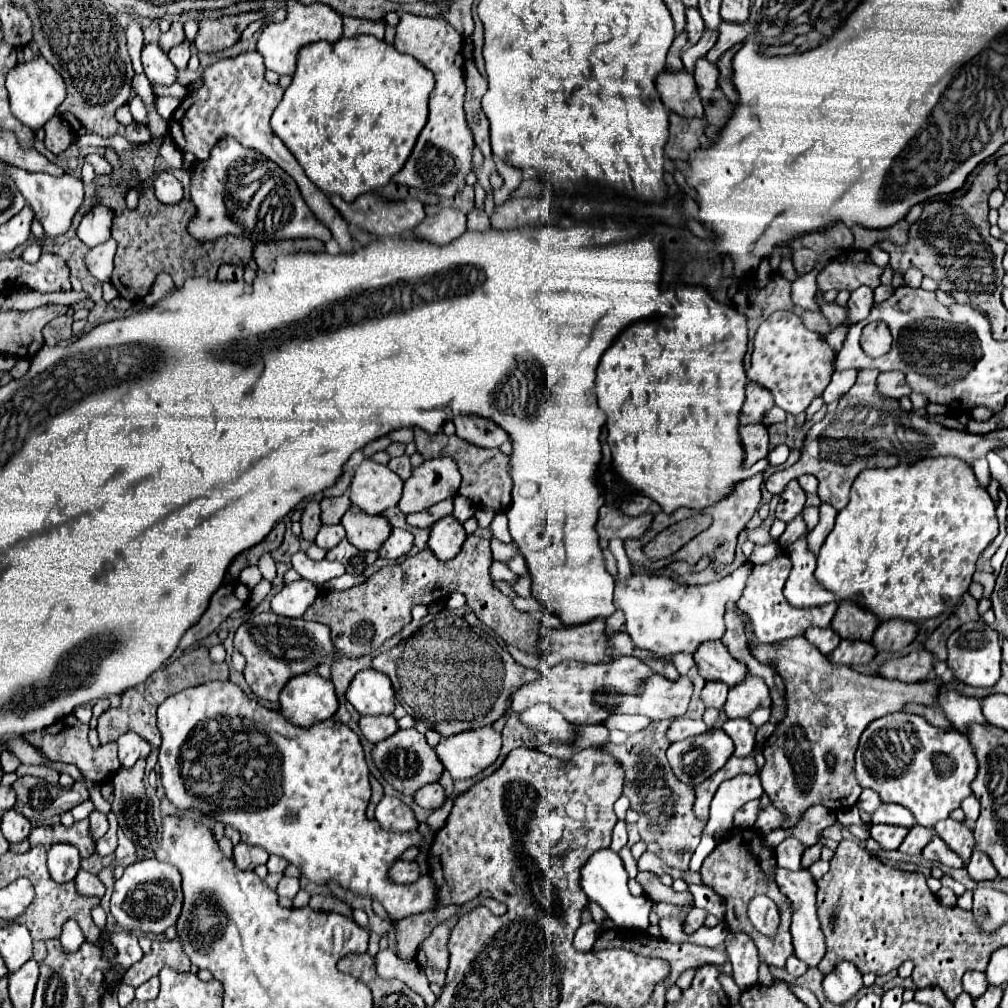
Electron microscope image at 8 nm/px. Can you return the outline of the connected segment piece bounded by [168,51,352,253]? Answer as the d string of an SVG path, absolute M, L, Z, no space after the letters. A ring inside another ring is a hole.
M256 51L240 53L236 57L214 61L210 67L206 67L202 71L202 87L190 91L184 97L184 101L180 103L174 117L168 121L170 137L174 139L174 143L178 145L178 149L182 153L194 153L196 159L200 159L200 161L206 161L210 157L210 149L222 137L234 137L244 147L252 147L258 153L266 155L268 159L278 163L298 183L304 201L314 211L314 215L332 231L332 237L340 245L342 253L350 253L352 251L352 235L348 231L346 221L330 205L326 195L322 191L318 191L318 187L314 187L314 183L310 183L310 179L306 179L306 173L302 171L300 163L294 159L294 155L288 151L288 147L284 147L284 143L270 129L270 115L276 109L276 105L282 101L284 89L280 85L270 85L264 79L264 71L266 69L264 69L262 57ZM174 123L178 123L180 129L172 127Z

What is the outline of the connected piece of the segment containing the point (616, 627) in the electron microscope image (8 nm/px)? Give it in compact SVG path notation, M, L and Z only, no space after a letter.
M616 611L614 615L610 615L608 619L606 619L606 627L610 629L610 631L624 631L624 623L626 623L626 619L624 619L624 615L622 615L622 611Z

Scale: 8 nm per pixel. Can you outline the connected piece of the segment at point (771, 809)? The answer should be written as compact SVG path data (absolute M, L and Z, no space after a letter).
M768 805L766 809L760 811L760 815L758 815L756 823L754 823L754 829L760 831L762 835L766 835L766 833L770 833L772 829L776 829L776 827L782 823L782 819L784 819L784 815L782 815L774 805Z

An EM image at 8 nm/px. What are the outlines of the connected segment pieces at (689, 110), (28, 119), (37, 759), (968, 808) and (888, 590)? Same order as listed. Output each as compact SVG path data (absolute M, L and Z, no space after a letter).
M660 73L656 77L656 89L662 103L682 117L704 117L702 101L696 93L696 83L692 73Z
M42 57L12 67L6 75L6 89L8 89L12 113L32 131L44 127L56 115L60 103L66 97L66 87L60 73L54 71L54 67L50 67L50 63L46 63L46 59Z
M22 737L10 739L10 741L8 741L8 749L20 759L20 763L28 763L28 765L46 765L46 759L44 759L34 747L30 747Z
M974 795L966 797L960 807L962 807L962 811L966 813L966 819L972 819L972 821L978 819L978 815L980 815L980 801L978 801Z
M958 457L922 459L922 461L916 461L916 463L902 463L902 465L896 465L892 469L866 469L854 481L852 491L850 491L850 503L838 513L836 525L834 525L832 533L826 537L826 541L824 541L822 549L820 549L818 567L816 567L816 579L828 591L832 591L838 599L852 599L860 607L864 607L864 609L872 611L874 615L878 615L882 621L886 621L886 619L926 621L926 619L938 617L938 615L944 613L946 607L954 607L958 603L958 599L968 591L968 587L972 583L972 575L976 571L976 561L978 561L980 553L998 535L998 519L996 519L994 509L996 509L996 505L994 505L990 493L978 483L978 479L974 477L972 467L966 461L958 459Z

